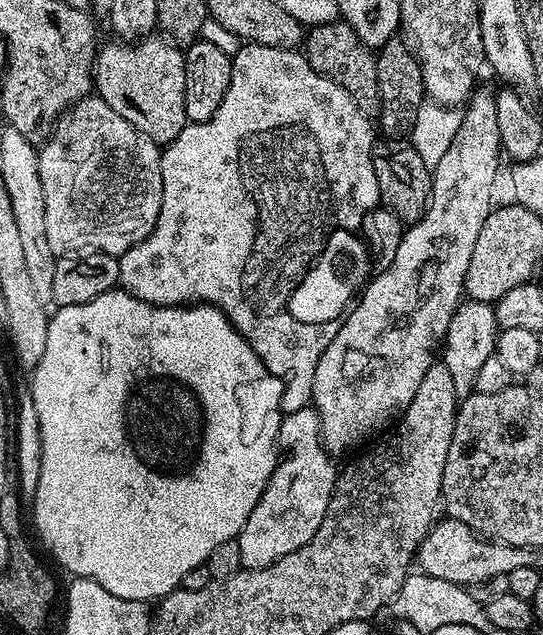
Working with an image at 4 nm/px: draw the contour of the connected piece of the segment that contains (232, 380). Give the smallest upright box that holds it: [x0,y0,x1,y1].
[28,289,284,603]

